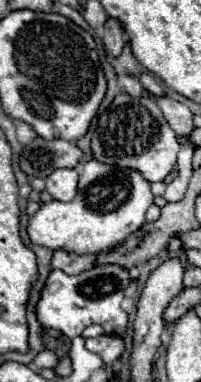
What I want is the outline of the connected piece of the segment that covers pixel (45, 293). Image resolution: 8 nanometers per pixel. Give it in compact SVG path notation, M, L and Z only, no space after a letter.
M96 265L78 275L66 275L64 271L54 269L42 289L36 313L44 327L62 331L68 339L74 339L92 323L104 327L106 335L124 335L128 325L128 313L122 309L124 289L130 285L128 269L120 265Z

